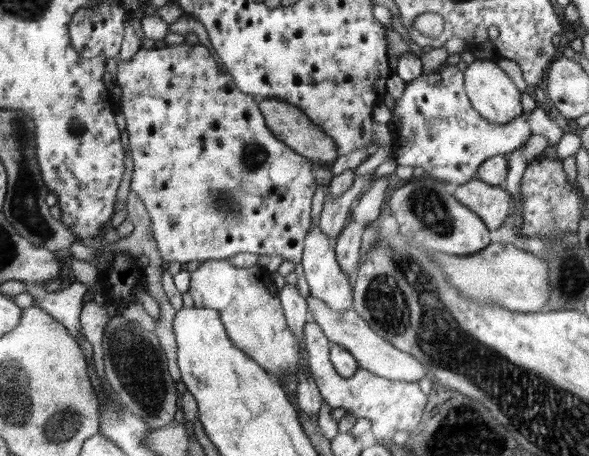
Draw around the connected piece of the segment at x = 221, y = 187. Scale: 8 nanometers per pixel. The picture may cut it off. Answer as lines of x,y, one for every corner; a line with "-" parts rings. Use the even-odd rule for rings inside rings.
186,41
176,45
166,45
164,48
145,50
141,47
132,57
132,61
120,61
117,65
117,87
122,89
122,102
117,104
117,110
124,114
126,131
130,141
129,149
134,162
134,172
130,189
143,201
151,221
153,237
158,251
166,263
178,261
228,260
238,253
254,253
256,255
280,255
283,261
292,261
294,265
301,263
304,250
304,236
310,228
312,196
317,183
312,176
312,161
298,155
288,144
280,141
271,133
264,116
258,107
258,98
252,94
243,93
236,87
232,74
221,71
216,59
208,48
202,44
192,45

